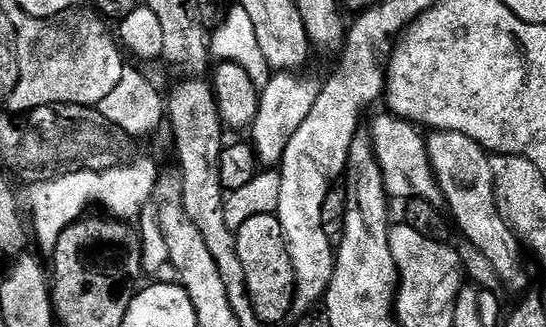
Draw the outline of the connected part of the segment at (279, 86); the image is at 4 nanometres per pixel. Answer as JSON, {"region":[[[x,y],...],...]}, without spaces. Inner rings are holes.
{"region":[[[275,72],[270,75],[267,85],[262,87],[259,111],[249,127],[249,141],[264,167],[275,168],[282,163],[289,140],[293,140],[297,128],[305,124],[305,116],[309,116],[309,112],[313,112],[313,104],[317,104],[320,79],[303,76],[299,72]]]}

